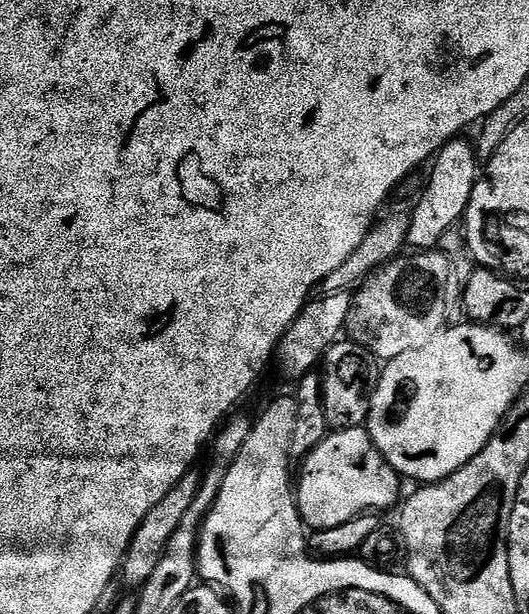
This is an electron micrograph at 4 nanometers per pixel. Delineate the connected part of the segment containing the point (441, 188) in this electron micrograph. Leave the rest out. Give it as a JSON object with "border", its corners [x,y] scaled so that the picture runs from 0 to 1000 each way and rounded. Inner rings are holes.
{"border":[[[883,225],[851,228],[843,238],[822,249],[813,262],[815,288],[807,293],[807,308],[792,319],[784,340],[775,340],[773,381],[769,397],[784,407],[822,407],[832,402],[837,383],[873,360],[883,349],[887,322],[894,322],[898,298],[909,285],[909,262],[902,252],[902,241]]]}

